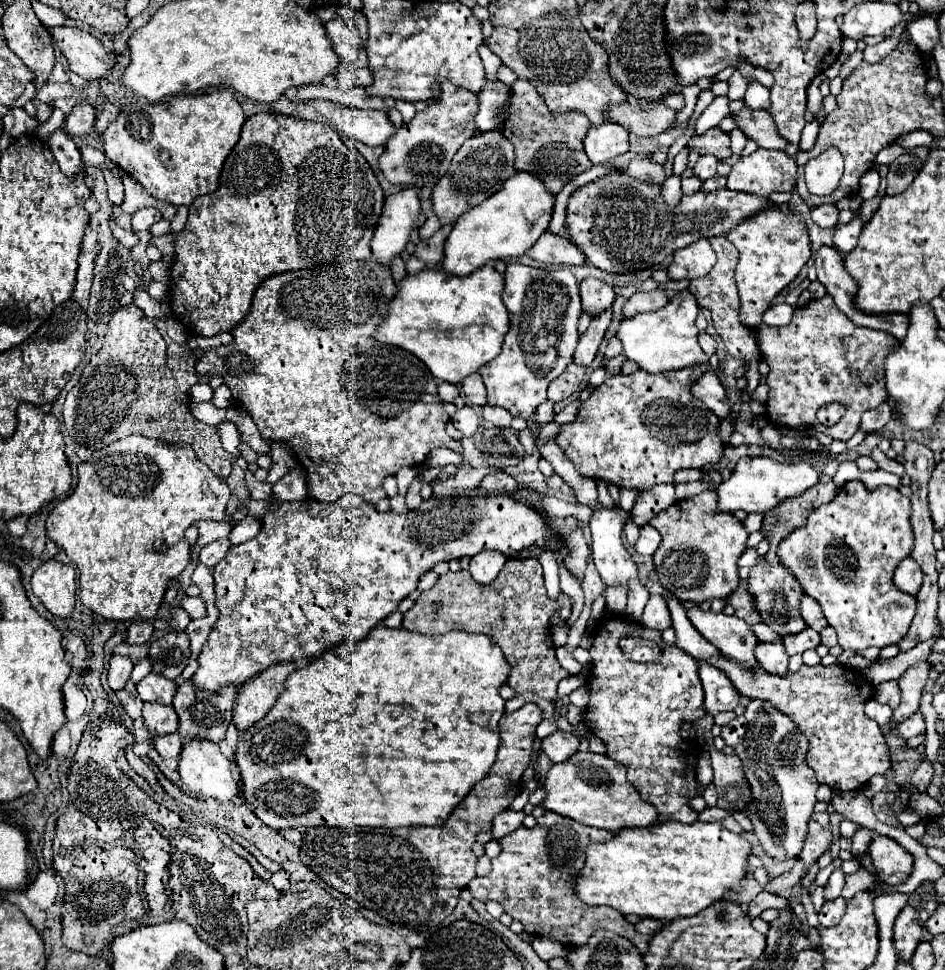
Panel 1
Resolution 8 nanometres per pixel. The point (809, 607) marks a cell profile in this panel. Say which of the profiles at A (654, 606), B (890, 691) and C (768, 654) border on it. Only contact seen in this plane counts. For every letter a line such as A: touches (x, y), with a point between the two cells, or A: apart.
A: apart
B: apart
C: apart

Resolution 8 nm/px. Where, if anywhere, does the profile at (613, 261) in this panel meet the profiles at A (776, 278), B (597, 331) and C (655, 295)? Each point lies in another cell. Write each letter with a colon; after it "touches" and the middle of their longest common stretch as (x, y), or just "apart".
A: touches (750, 218)
B: apart
C: apart

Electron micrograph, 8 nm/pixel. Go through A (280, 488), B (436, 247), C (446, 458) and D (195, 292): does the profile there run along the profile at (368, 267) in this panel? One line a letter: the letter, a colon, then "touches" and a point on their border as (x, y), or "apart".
A: touches (307, 479)
B: apart
C: touches (440, 447)
D: touches (291, 271)

